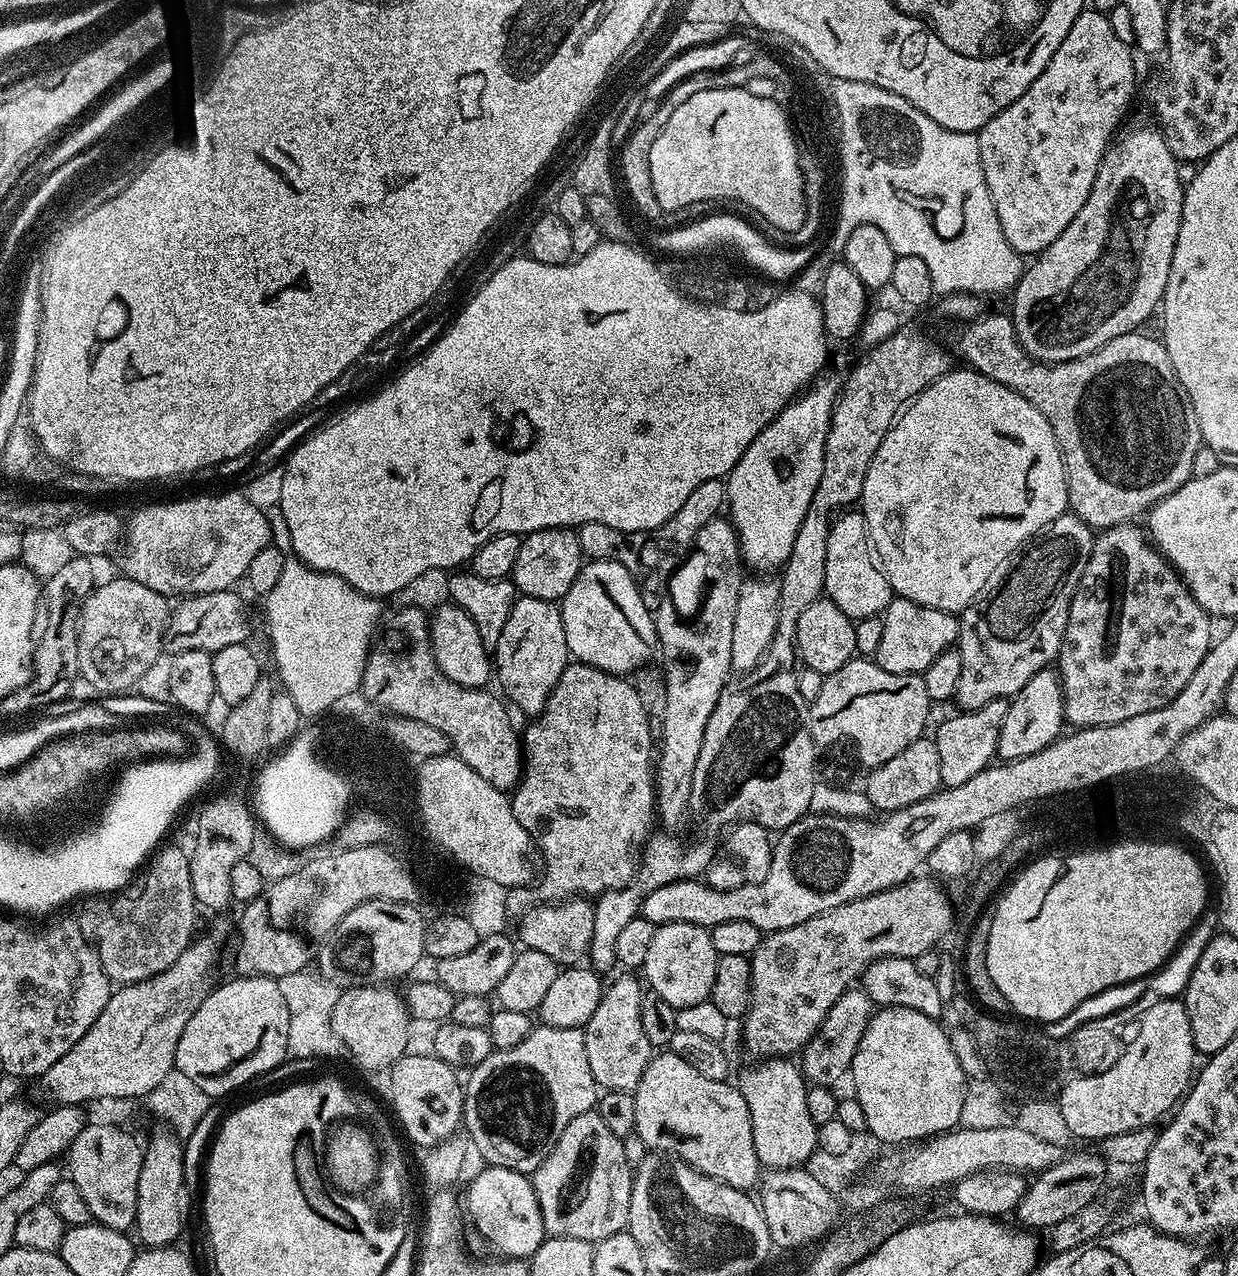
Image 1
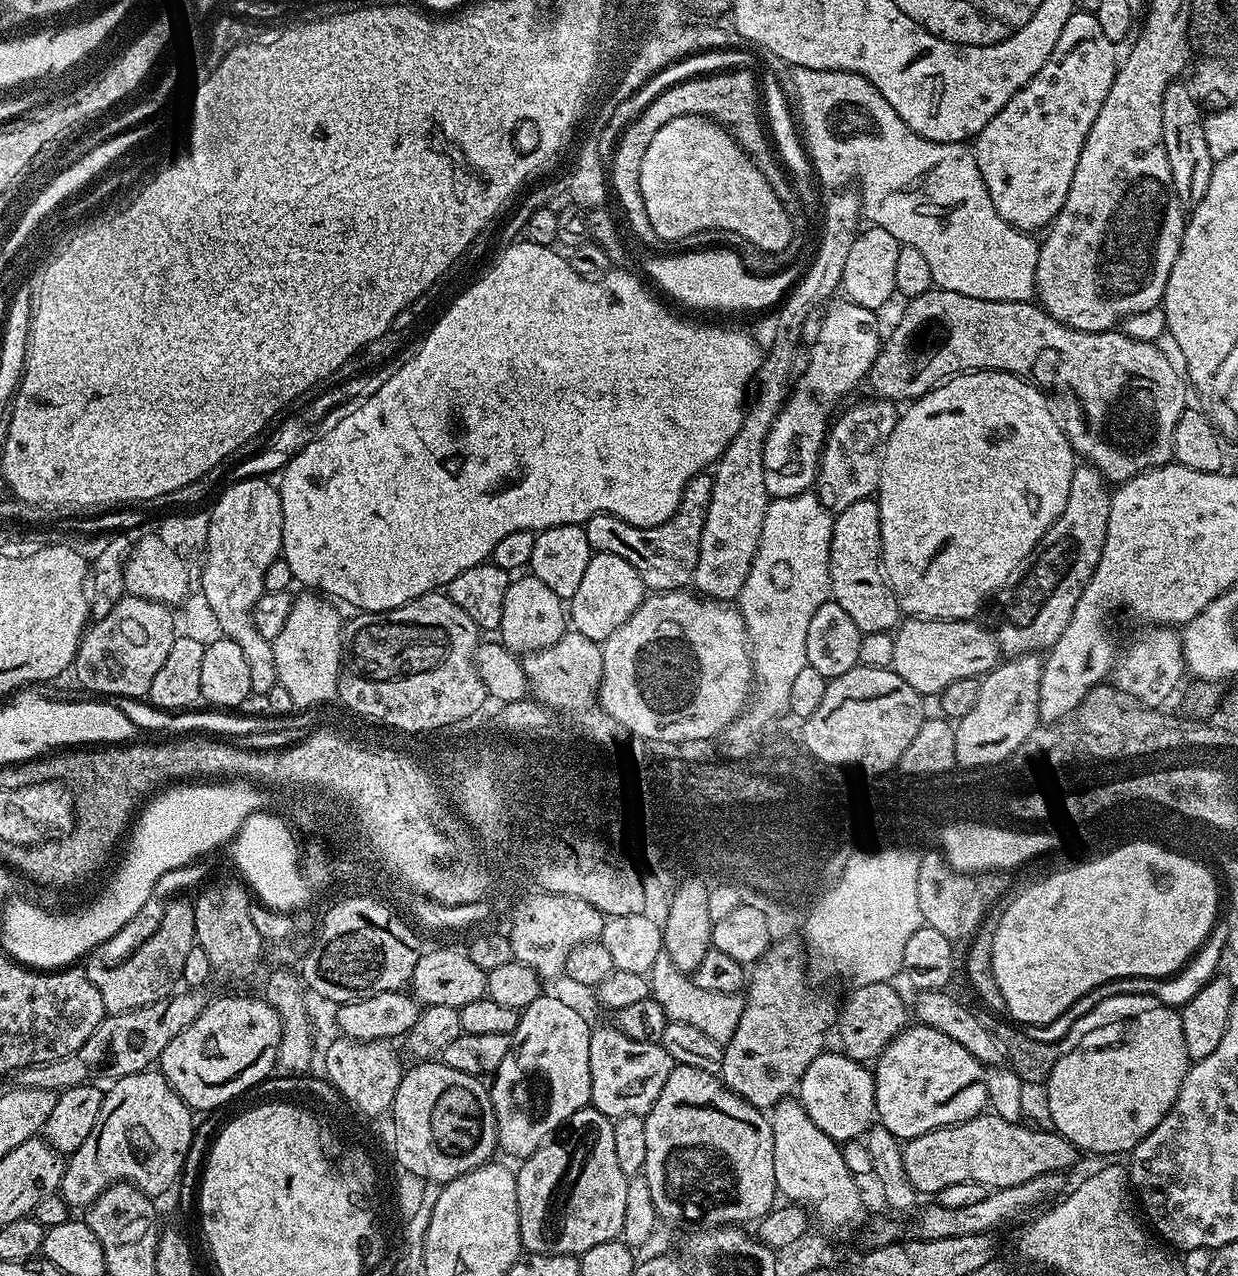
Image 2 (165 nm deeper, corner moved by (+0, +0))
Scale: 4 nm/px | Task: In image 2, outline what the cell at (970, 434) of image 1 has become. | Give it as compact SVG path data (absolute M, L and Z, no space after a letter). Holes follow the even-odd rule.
M987 370L963 372L960 375L956 375L938 384L935 388L930 389L924 396L920 396L911 401L905 408L908 409L906 409L905 412L903 409L903 411L899 413L894 430L890 434L890 438L884 443L884 455L880 458L880 481L874 493L874 499L880 511L882 567L884 574L888 578L888 585L892 587L892 592L896 596L900 611L905 617L923 618L926 620L971 620L977 615L975 612L983 606L984 599L986 599L988 595L989 599L993 594L1000 591L1001 586L1006 582L1006 578L1010 578L1010 574L1014 574L1016 567L1028 557L1030 550L1034 550L1036 543L1044 537L1046 530L1050 530L1050 526L1062 514L1062 510L1066 510L1066 498L1070 498L1070 478L1074 478L1074 470L1078 463L1078 457L1072 450L1072 444L1068 441L1068 435L1064 432L1064 426L1060 423L1057 413L1050 403L1049 397L1045 395L1041 389L1037 388L1032 381L1023 380L1021 376L1015 376L1009 372L989 372Z

